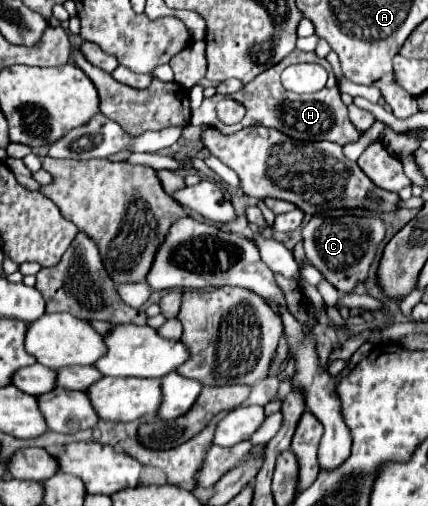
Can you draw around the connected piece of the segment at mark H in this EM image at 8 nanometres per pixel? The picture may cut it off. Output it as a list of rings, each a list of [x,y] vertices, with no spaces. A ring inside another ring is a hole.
[[[295,49],[289,57],[285,57],[281,63],[269,67],[267,71],[263,71],[261,75],[257,75],[253,81],[249,81],[247,85],[243,85],[243,89],[231,93],[231,95],[215,95],[215,97],[209,97],[203,101],[203,105],[199,109],[193,111],[191,115],[191,123],[193,125],[211,125],[215,129],[219,129],[221,133],[229,135],[229,133],[235,133],[239,129],[245,129],[249,125],[265,125],[265,127],[275,127],[279,129],[281,133],[293,137],[293,139],[301,139],[301,141],[333,141],[337,145],[345,145],[345,143],[353,143],[353,141],[359,141],[363,137],[363,133],[359,129],[353,127],[353,123],[349,121],[349,115],[347,115],[347,105],[341,101],[341,91],[339,91],[339,85],[333,77],[333,71],[329,71],[329,81],[325,85],[325,89],[317,91],[317,93],[311,93],[311,95],[297,95],[297,93],[287,93],[287,89],[283,89],[281,81],[279,81],[279,75],[281,71],[291,65],[291,63],[301,63],[301,61],[313,61],[313,63],[319,63],[321,59],[315,55],[315,53],[305,53],[305,51],[299,51]],[[221,99],[235,99],[239,103],[245,105],[247,113],[245,117],[237,123],[237,125],[223,125],[219,119],[217,119],[217,103]]]

